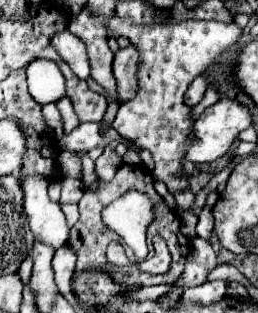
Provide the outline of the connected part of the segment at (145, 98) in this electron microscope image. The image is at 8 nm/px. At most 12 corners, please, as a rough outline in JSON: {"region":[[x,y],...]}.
{"region":[[237,24],[137,26],[109,36],[141,54],[139,92],[113,128],[147,148],[169,194],[189,188],[189,84],[241,36]]}

